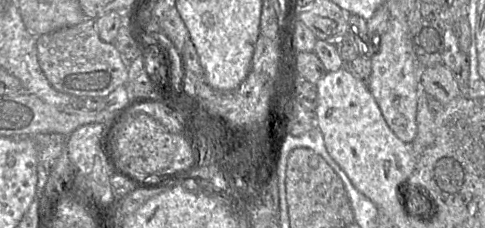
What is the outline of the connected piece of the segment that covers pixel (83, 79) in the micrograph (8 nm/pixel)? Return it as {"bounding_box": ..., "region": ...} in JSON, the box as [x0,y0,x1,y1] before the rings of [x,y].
{"bounding_box":[37,19,128,97],"region":[[[93,19],[37,36],[37,55],[50,84],[72,96],[106,97],[128,81],[128,64],[113,43],[100,39]]]}

